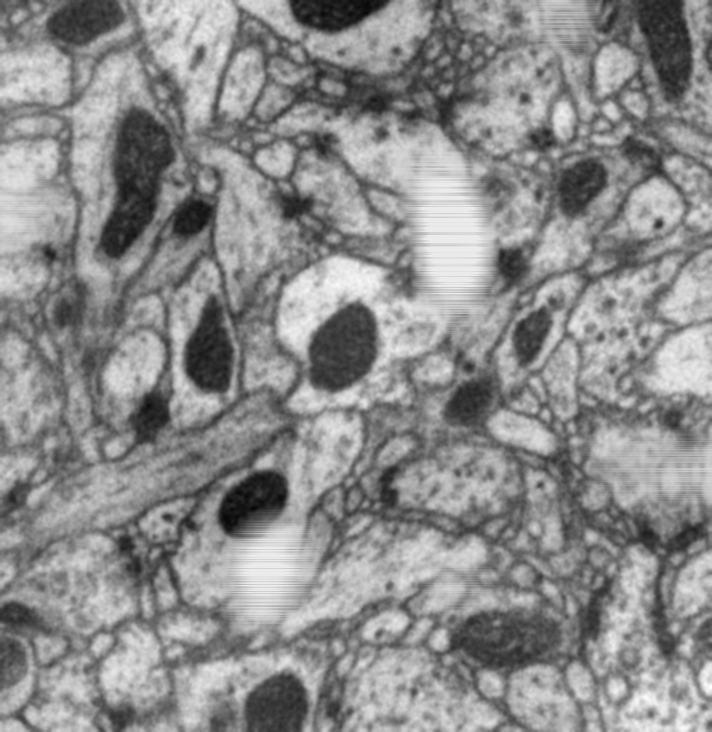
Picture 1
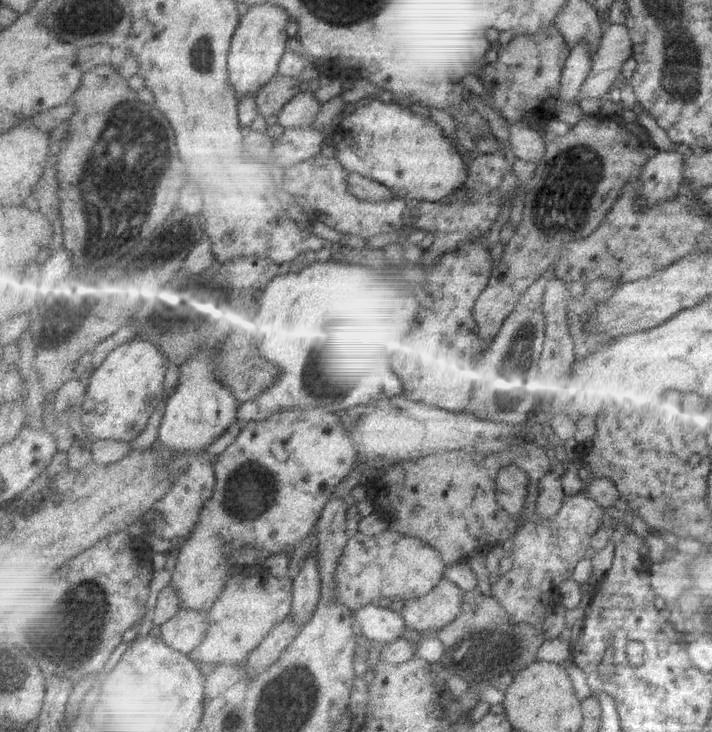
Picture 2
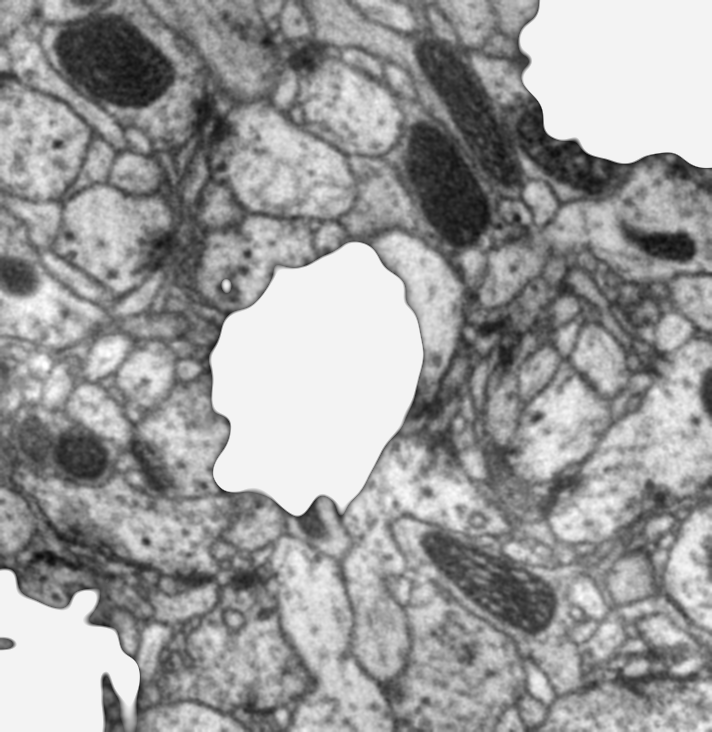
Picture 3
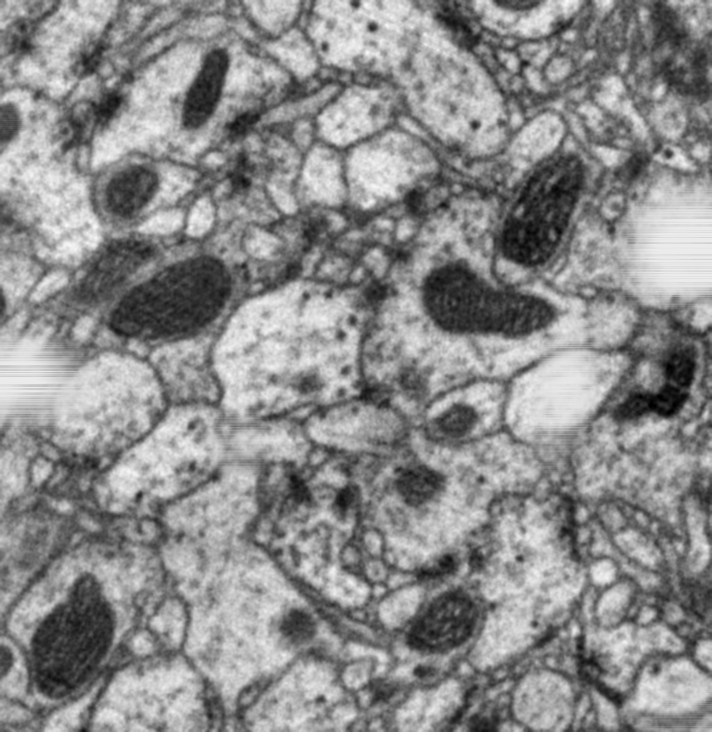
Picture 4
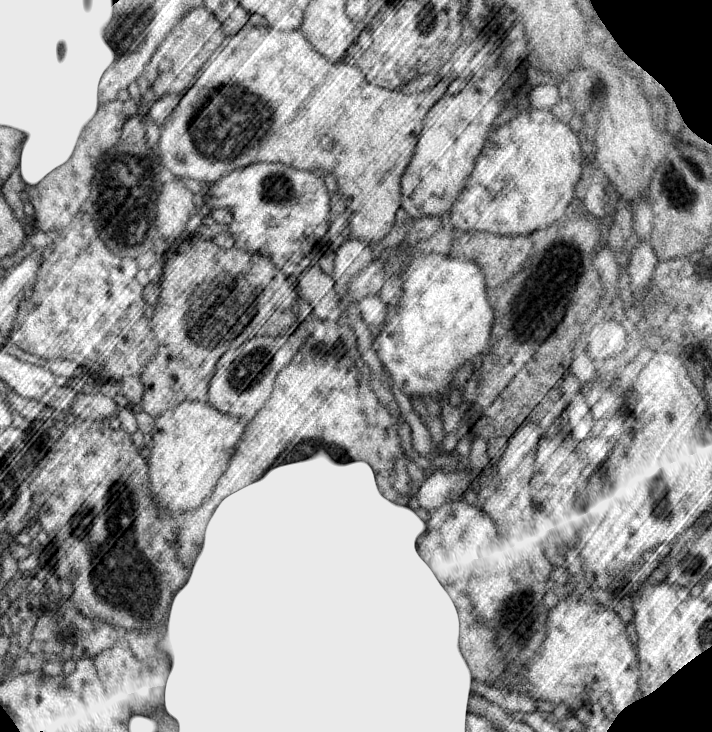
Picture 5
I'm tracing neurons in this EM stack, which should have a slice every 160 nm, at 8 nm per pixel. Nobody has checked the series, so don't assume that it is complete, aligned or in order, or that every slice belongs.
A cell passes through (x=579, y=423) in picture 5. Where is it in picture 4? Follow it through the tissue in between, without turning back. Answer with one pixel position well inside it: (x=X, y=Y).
(x=202, y=220)

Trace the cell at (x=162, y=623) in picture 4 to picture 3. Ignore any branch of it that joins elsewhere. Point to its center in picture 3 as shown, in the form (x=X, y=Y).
(x=135, y=175)

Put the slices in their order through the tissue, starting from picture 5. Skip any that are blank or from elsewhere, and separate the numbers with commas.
5, 4, 3, 2, 1

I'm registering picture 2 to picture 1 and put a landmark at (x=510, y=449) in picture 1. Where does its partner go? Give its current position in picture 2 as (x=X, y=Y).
(x=514, y=458)

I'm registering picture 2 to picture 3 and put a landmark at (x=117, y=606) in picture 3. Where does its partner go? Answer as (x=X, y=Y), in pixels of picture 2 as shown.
(x=620, y=592)

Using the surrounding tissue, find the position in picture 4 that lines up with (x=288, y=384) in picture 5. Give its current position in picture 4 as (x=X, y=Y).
(x=414, y=393)

